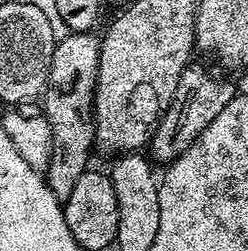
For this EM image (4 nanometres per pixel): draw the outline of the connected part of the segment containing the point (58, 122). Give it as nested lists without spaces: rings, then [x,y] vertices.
[[[94,32],[72,33],[56,40],[53,59],[51,60],[51,75],[53,85],[63,93],[44,92],[41,98],[42,116],[47,118],[51,128],[51,143],[53,156],[47,161],[45,180],[48,188],[60,203],[66,201],[73,192],[77,179],[88,172],[87,160],[91,157],[91,144],[96,144],[97,129],[91,126],[89,114],[93,109],[95,99],[95,82],[99,73],[100,38]]]

